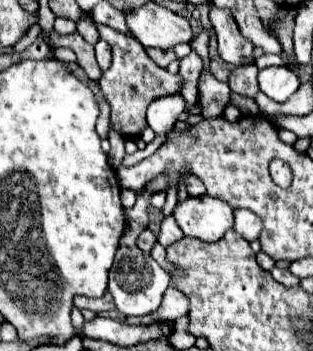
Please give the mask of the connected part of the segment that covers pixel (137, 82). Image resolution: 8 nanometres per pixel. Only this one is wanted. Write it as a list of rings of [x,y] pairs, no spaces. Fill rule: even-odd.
[[[94,23],[100,39],[104,39],[108,45],[112,45],[112,65],[108,71],[104,71],[102,79],[98,81],[100,89],[104,91],[108,103],[110,103],[110,121],[112,127],[122,133],[124,137],[132,137],[132,135],[140,135],[142,129],[146,127],[146,107],[158,99],[158,97],[166,97],[166,95],[176,95],[182,91],[182,77],[176,73],[170,73],[162,67],[158,67],[146,53],[144,45],[140,45],[140,41],[136,41],[136,37],[132,37],[130,33],[120,33],[108,25],[102,23]]]

